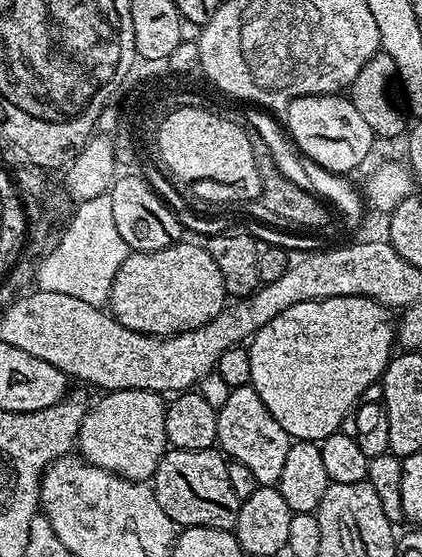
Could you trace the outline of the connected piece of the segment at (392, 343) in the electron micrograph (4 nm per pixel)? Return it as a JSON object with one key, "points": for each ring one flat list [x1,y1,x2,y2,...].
{"points":[[333,296,325,300,305,300,305,304,293,304,293,308,285,308,285,312,273,316,273,320,269,320,269,324,265,324,260,330,255,331,249,342,251,352,249,356,250,385,257,392,257,396,261,396,265,408,269,408,273,420,277,420,277,424,281,424,281,428,285,428,285,432,291,439,320,443,330,434,340,433,345,416,353,413,357,403,362,399,365,388,369,388,369,384,380,381,385,368,391,363,393,351,397,346,397,322,394,317,392,319,391,317,393,317,392,311,372,298,366,298,365,296]]}

